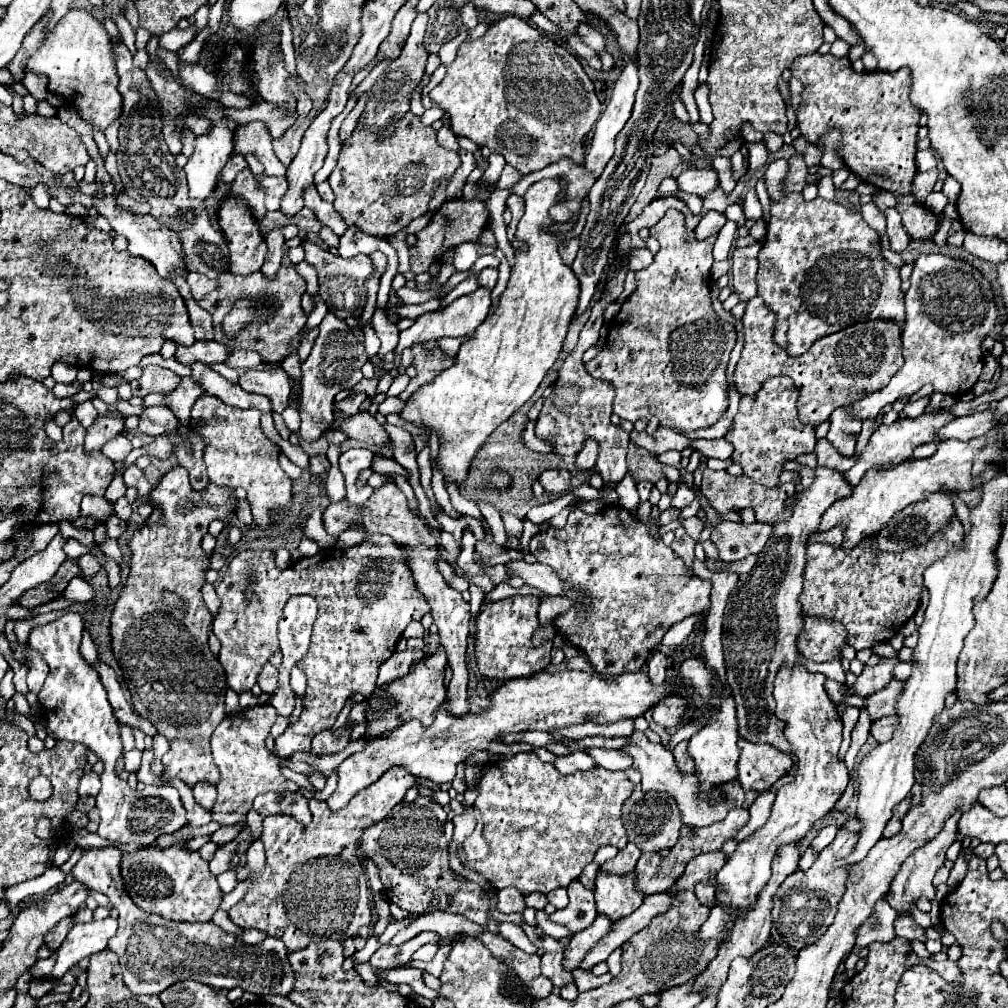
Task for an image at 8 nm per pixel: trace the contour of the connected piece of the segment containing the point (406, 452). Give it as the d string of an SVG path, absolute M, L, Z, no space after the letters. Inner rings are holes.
M389 423L384 424L383 427L389 434L392 442L393 458L410 473L408 482L412 486L415 496L419 501L419 512L421 517L427 521L431 529L441 531L442 527L432 515L429 499L420 484L420 474L412 435L408 432L407 436L406 430ZM410 446L413 446L413 448L410 449Z

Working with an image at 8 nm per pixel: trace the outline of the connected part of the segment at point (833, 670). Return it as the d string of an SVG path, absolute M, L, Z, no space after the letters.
M800 655L801 663L809 670L811 673L821 673L825 678L833 678L837 680L839 684L845 684L845 672L841 668L841 662L825 662L825 664L817 664L803 655Z

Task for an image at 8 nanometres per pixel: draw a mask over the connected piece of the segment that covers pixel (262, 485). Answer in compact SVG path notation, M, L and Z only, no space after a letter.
M203 394L191 408L193 422L197 422L199 418L207 422L205 426L193 430L197 434L203 434L207 442L205 464L207 464L209 480L215 486L243 488L247 492L247 502L251 506L253 522L259 528L269 530L275 516L283 516L283 518L289 516L293 486L277 462L279 446L273 444L259 428L259 416L261 412L255 408L251 410L233 408L209 394Z

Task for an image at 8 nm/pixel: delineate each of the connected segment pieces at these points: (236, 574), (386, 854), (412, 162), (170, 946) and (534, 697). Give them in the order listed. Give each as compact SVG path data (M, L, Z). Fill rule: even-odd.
M367 534L367 542L347 548L347 550L323 548L315 556L301 558L285 570L277 568L273 550L243 550L233 558L233 562L229 562L223 574L223 580L217 584L217 596L221 598L221 610L213 619L213 634L221 642L219 662L225 668L229 688L233 688L235 692L253 688L263 664L269 660L273 652L280 649L279 640L277 640L277 622L281 618L285 602L297 594L313 596L319 604L319 614L313 624L311 648L307 650L305 660L297 662L297 666L307 674L303 712L299 720L288 726L287 730L275 740L273 752L279 758L287 758L295 752L309 752L313 736L323 730L329 730L335 724L349 696L363 694L367 698L367 694L371 694L371 690L375 688L379 666L395 652L395 644L401 638L407 624L413 620L421 620L429 612L427 600L423 598L421 592L417 592L411 570L407 570L407 564L403 562L403 550L395 546L391 538L381 536L381 534L377 536ZM251 580L257 580L257 582L253 586L253 596L247 600L245 592Z
M419 796L415 802L399 802L393 812L389 812L389 816L383 822L377 822L375 826L369 826L363 832L361 838L361 850L367 854L367 858L371 858L381 874L381 882L383 882L383 890L391 896L391 900L409 912L417 912L417 914L429 914L431 910L443 910L443 912L459 912L465 918L469 918L471 922L487 928L489 924L489 898L485 894L485 890L475 884L475 882L457 882L453 876L453 870L449 868L449 860L447 860L447 840L443 834L443 824L447 820L447 812L443 810L443 806L439 806L437 802L433 802L427 796ZM439 898L439 904L433 908L433 900Z
M405 114L405 118L399 120L399 130L395 130L391 138L379 140L375 130L355 130L343 144L337 166L329 176L331 188L335 192L333 206L347 226L357 226L369 236L391 236L427 212L437 182L445 176L451 176L451 172L455 172L459 166L459 154L453 150L443 150L437 144L435 130L431 126L425 126L415 114Z
M113 846L83 850L79 862L71 870L71 876L87 888L105 894L111 900L111 906L119 912L119 930L111 938L109 948L119 954L125 984L133 994L161 994L179 980L197 980L217 990L231 990L239 986L245 992L259 996L289 994L289 978L293 974L291 964L287 962L287 948L281 940L265 938L263 942L251 946L211 922L171 922L159 918L157 914L143 914L143 910L137 910L123 890L119 858L121 850Z
M559 670L553 674L541 672L541 676L527 680L519 678L515 682L505 682L489 694L491 708L483 710L479 716L447 716L445 706L441 706L435 712L435 722L431 726L409 720L393 730L387 738L375 738L375 742L367 742L361 752L355 752L341 762L337 770L337 790L327 798L327 806L333 812L341 810L359 790L377 782L387 770L395 766L401 766L409 774L427 778L435 784L451 782L455 778L457 764L465 762L475 752L485 750L493 756L499 756L501 760L509 760L513 754L529 750L529 744L504 744L502 737L507 733L558 730L571 724L583 724L587 720L597 724L611 724L623 718L637 718L671 694L673 686L669 682L653 686L645 672L623 672L621 676L607 680L589 672Z

